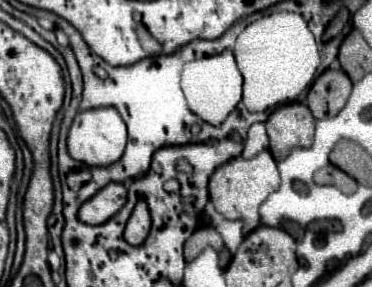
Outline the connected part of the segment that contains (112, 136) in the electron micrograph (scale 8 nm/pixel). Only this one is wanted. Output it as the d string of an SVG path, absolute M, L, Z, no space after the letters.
M94 108L76 114L70 134L68 134L68 152L74 160L88 166L108 166L122 158L126 148L126 124L114 108Z

